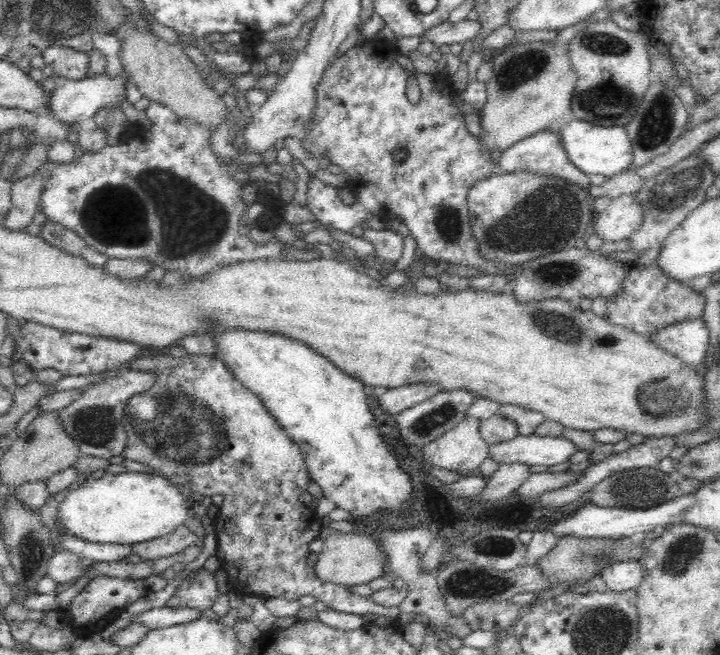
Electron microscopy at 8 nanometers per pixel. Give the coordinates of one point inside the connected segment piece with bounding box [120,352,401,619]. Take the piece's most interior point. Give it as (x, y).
(213, 436)

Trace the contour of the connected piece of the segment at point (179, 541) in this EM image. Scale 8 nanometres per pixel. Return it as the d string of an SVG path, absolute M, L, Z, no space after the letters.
M182 524L177 526L174 532L170 532L170 534L133 544L132 555L156 560L157 558L177 555L185 548L188 548L190 544L196 544L201 547L203 540L199 540L196 534L192 533L188 527Z

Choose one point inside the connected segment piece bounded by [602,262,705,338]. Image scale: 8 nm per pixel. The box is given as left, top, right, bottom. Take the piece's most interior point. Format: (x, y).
(649, 300)

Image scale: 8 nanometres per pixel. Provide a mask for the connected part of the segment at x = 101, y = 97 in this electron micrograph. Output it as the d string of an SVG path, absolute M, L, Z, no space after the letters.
M103 74L94 77L84 77L80 80L72 80L66 78L63 84L52 88L46 111L50 111L54 115L54 119L66 125L79 126L81 122L93 117L98 108L102 106L119 106L120 100L124 100L124 84L128 82L126 75L118 75L113 79Z

